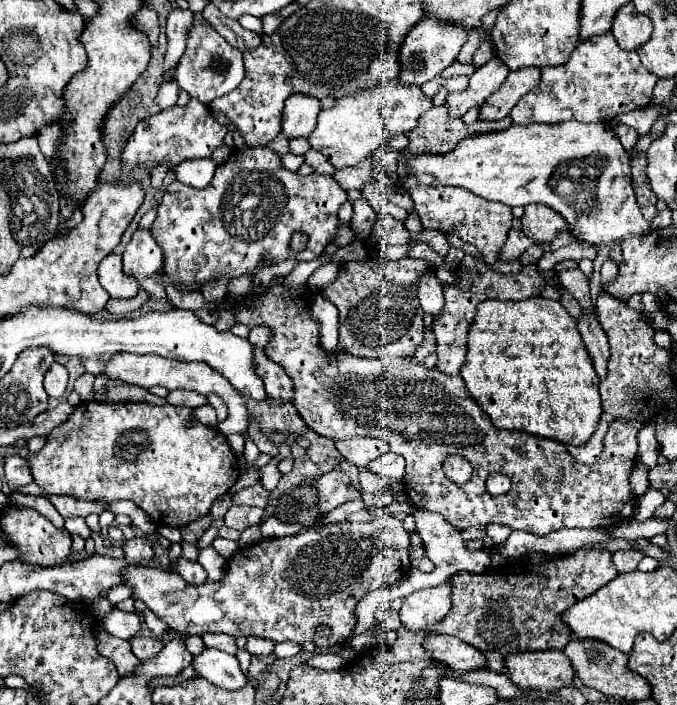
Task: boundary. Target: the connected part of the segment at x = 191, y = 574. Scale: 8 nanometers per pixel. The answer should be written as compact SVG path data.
M178 556L176 562L172 562L168 566L168 570L174 570L176 574L180 574L188 584L204 584L206 582L206 570L200 566L200 562L192 562L182 556Z

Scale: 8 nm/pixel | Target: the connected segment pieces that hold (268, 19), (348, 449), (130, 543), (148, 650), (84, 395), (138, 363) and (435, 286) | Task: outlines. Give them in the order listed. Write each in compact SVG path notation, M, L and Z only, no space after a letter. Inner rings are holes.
M290 4L290 6L286 6L282 12L264 16L264 18L262 18L262 20L264 20L264 34L272 34L272 32L274 32L290 14L294 14L298 8L300 8L300 4Z
M350 438L350 440L340 440L336 442L338 452L358 468L366 466L374 458L382 456L388 452L388 442L380 438Z
M136 536L124 542L124 552L126 552L128 564L138 564L154 556L154 542L148 540L146 536Z
M134 636L130 640L132 644L132 652L136 654L136 658L140 660L148 660L152 656L156 656L162 648L164 648L164 642L162 640L154 640L154 638L142 638L142 636Z
M82 374L76 380L74 388L76 388L82 402L92 402L94 400L94 376L92 374Z
M114 354L104 366L104 374L110 380L120 380L122 384L134 384L140 388L152 388L152 386L160 384L168 390L184 388L184 390L196 390L200 394L216 392L228 406L228 418L218 424L220 432L224 432L224 436L230 436L230 434L236 434L236 432L240 434L242 430L248 430L248 412L246 412L244 398L236 392L236 388L232 388L232 384L228 384L228 380L224 380L222 374L218 374L204 362L168 360L168 358L160 358L156 354L144 354L144 356L142 354Z
M430 270L426 274L420 276L420 284L418 284L418 300L422 304L422 308L430 314L438 314L444 306L444 296L442 296L444 286L438 282L436 274Z

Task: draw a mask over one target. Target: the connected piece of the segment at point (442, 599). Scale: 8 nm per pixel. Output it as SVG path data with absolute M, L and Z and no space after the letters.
M452 580L434 588L412 592L410 598L402 600L402 608L400 608L402 624L408 630L416 632L428 628L430 624L440 622L452 608L450 590L452 590Z

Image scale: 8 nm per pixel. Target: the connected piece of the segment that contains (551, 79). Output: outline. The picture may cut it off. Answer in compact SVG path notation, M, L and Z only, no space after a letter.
M608 32L582 40L566 64L542 68L538 88L522 96L510 116L516 124L556 124L566 120L604 122L604 118L614 118L616 114L650 104L656 80L658 78L642 66L638 54L622 50Z

